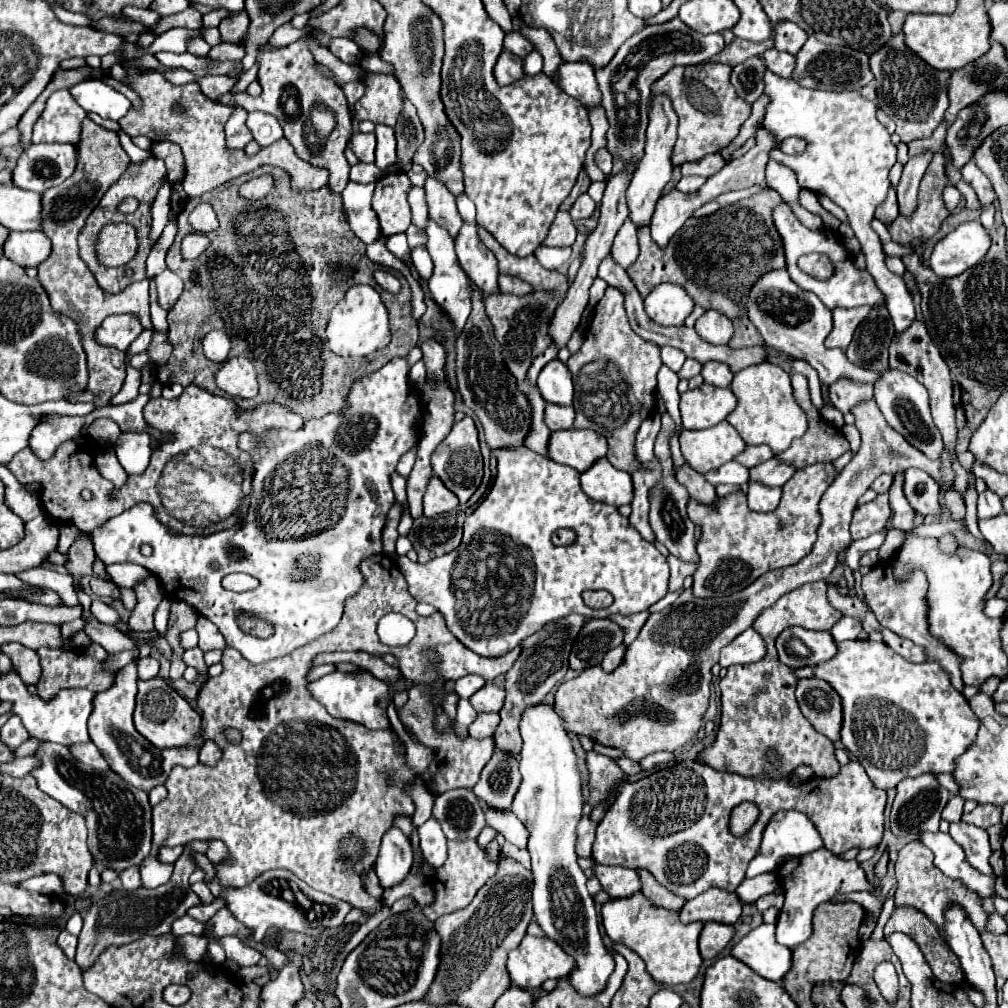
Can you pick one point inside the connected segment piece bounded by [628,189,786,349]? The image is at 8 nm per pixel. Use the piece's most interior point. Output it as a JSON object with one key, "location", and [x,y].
{"location":[716,259]}

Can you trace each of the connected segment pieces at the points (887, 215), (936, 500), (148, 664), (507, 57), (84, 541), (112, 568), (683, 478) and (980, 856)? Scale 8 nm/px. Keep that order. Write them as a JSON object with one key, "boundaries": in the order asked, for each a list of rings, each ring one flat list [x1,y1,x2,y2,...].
{"boundaries":[[[890,188,887,198,875,210,875,218,889,225,898,215,899,206,896,197,896,190]],[[910,469,906,471,904,493,912,509,920,515,942,515,940,503,940,487,938,483,924,471]],[[154,657,138,659,136,663,138,663,138,677,140,677,140,679,152,679,152,677,158,675,160,665,158,665,158,661,156,661]],[[502,51,502,55,496,61,496,67,494,67,494,77,500,85,510,85,510,83,522,79,524,77,522,59,518,55,510,55,510,51]],[[80,531,76,543,70,547,70,553,68,553,68,561,66,561,66,569,68,573,74,577,74,589,76,591,82,591,82,585,80,585,80,579,84,575,92,575,92,565,94,565,94,559,96,559,96,553,92,549,92,543,88,539,88,535,84,531]],[[114,563,106,567,110,581,116,587,124,587,124,589,134,589,136,585,140,585,144,579,150,577,150,571,146,571,146,567,136,565,136,563]],[[686,463,678,469,678,483,682,483,682,485,688,489,688,493,690,493,696,501,700,501,700,503,712,505,714,499,718,497,716,491,714,491,714,485,710,485,702,473,694,471,694,469,692,469,690,465,686,465]],[[958,821,958,823,950,823,950,837,966,851,966,857,972,867,976,867,986,875,994,875,988,863,992,849,990,849,986,831,974,825,966,825,964,821]]]}

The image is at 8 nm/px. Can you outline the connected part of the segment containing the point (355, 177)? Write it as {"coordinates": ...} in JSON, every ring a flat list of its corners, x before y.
{"coordinates":[[358,163,358,165,351,166,349,177,351,181,358,183,374,183,382,177,382,173,374,165]]}

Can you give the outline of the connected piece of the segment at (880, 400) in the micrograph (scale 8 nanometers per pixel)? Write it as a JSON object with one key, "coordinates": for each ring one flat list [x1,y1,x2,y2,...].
{"coordinates":[[888,367,886,371,880,373,878,383,874,383,874,399,876,399,882,415,886,417,888,425,892,429,896,429,910,445,918,447,930,459,938,459,942,455,942,447,944,447,942,435,932,421,930,407,928,407,928,391,922,383,918,383,908,373]]}

